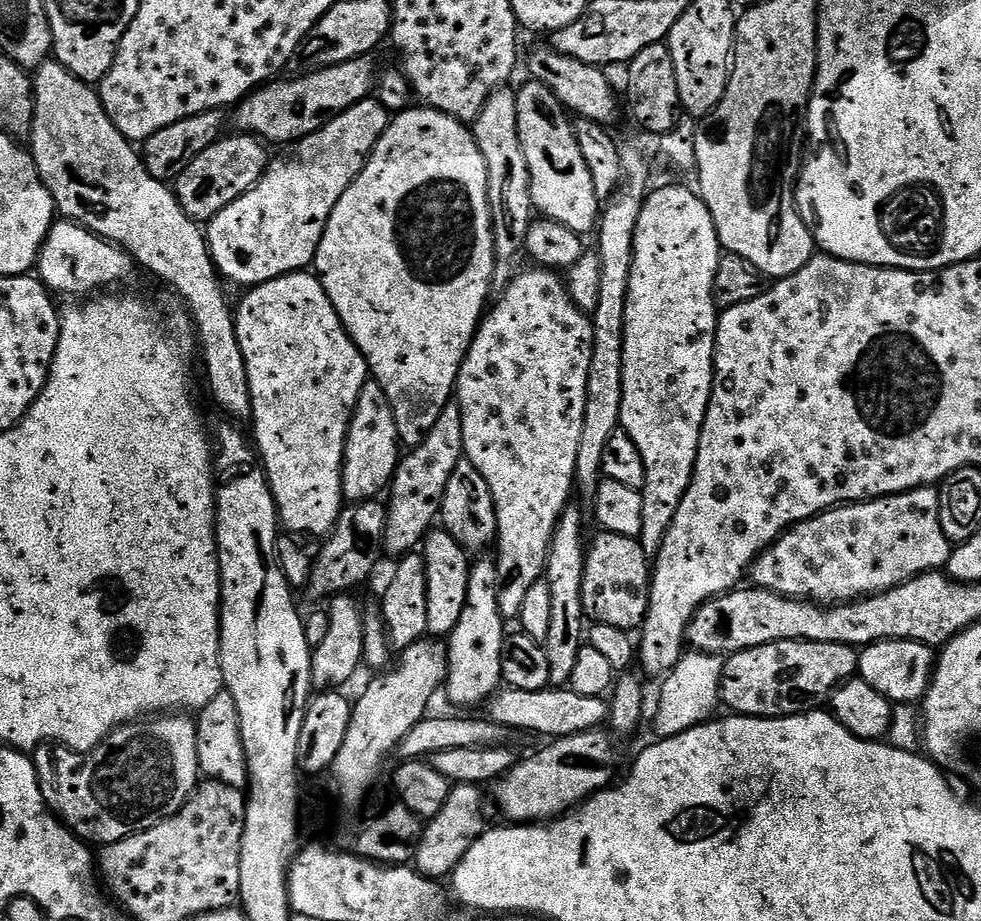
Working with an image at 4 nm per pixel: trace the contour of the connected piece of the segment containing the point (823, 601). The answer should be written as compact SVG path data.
M932 486L911 488L908 492L901 492L899 496L879 496L876 500L853 502L830 508L826 512L820 512L814 518L804 520L801 524L795 524L780 539L775 540L769 548L757 556L755 564L750 569L750 580L752 576L751 583L757 588L765 588L783 596L792 596L796 600L811 600L821 606L847 604L849 600L859 600L878 592L888 592L890 589L896 588L899 584L904 584L907 580L913 580L914 577L920 576L924 572L935 572L943 569L947 565L948 559L952 557L952 550L953 545L946 538L940 521L939 491Z

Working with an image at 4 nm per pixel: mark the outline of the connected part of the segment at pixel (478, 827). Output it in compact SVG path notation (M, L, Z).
M457 784L449 787L448 797L438 814L425 823L424 832L416 847L414 867L421 876L448 878L466 858L466 850L474 846L476 839L486 830L484 824L484 792L478 784Z

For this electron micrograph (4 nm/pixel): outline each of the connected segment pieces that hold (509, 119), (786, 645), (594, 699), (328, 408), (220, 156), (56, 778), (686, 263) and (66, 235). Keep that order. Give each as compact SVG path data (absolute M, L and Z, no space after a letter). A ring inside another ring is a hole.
M511 87L499 88L482 106L478 118L471 125L470 131L476 137L478 150L482 150L482 158L486 158L486 170L488 171L488 201L492 211L492 233L496 243L496 275L495 283L500 286L507 285L514 275L512 263L516 255L524 252L524 239L530 230L534 219L532 207L532 195L530 194L530 170L526 170L526 154L522 154L522 146L518 138L518 102L516 92Z
M783 640L733 652L724 660L720 683L723 707L738 716L779 718L819 709L846 680L857 675L860 652L851 644Z
M549 686L533 692L505 687L487 701L486 716L509 730L521 728L524 732L548 736L544 738L559 738L579 732L597 731L608 719L608 705L609 701L604 696L578 694L568 686Z
M311 271L291 272L265 284L257 284L234 308L238 346L246 358L246 374L250 374L252 399L251 427L256 427L254 448L264 461L268 489L276 503L278 520L289 533L305 532L324 538L335 529L345 507L342 474L344 444L352 415L360 401L362 386L370 379L366 358L358 350L350 334L342 326L319 276Z
M247 134L225 135L214 142L210 150L202 150L186 170L174 181L174 191L182 210L191 220L207 222L217 216L230 202L246 194L264 176L270 163L269 145L259 136Z
M156 714L121 724L100 745L83 755L56 742L41 744L35 749L34 763L42 798L71 831L92 846L107 846L161 824L166 817L176 815L192 797L202 776L196 749L196 720L184 716L187 715Z
M672 184L657 192L656 189L649 191L642 214L638 214L638 230L634 234L634 262L630 270L624 323L620 415L620 428L632 439L634 446L638 446L638 454L642 454L646 482L641 491L622 486L622 482L601 479L594 507L596 520L603 531L638 537L642 550L650 558L660 553L696 469L704 415L712 397L712 375L716 373L718 309L712 291L721 255L714 218L710 218L710 210L693 189L691 192L688 188Z
M61 219L53 223L48 231L48 239L40 248L38 276L43 280L44 287L53 294L61 292L64 296L87 297L107 289L104 288L107 284L116 284L119 280L126 279L132 268L134 269L134 261L124 249L108 243L101 236L95 236L80 224Z

